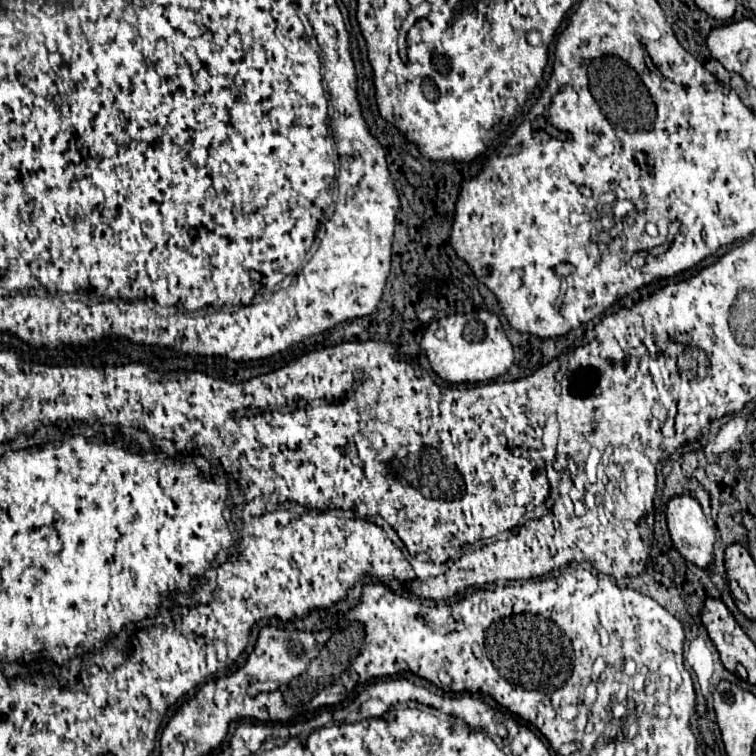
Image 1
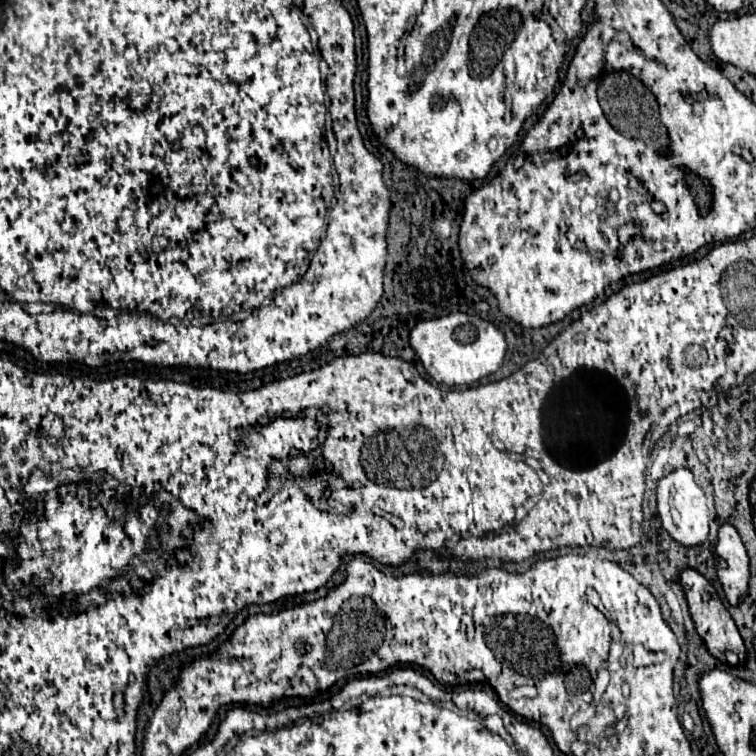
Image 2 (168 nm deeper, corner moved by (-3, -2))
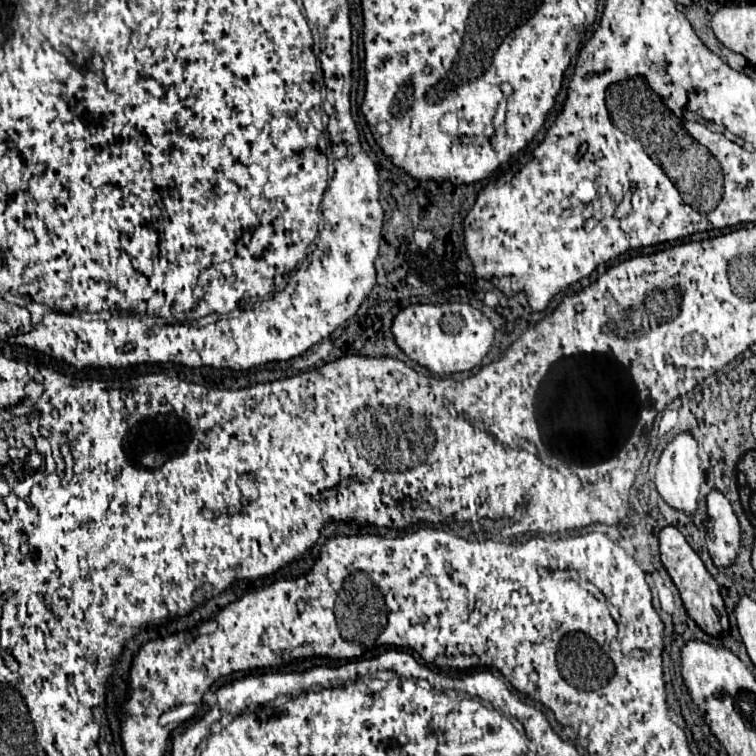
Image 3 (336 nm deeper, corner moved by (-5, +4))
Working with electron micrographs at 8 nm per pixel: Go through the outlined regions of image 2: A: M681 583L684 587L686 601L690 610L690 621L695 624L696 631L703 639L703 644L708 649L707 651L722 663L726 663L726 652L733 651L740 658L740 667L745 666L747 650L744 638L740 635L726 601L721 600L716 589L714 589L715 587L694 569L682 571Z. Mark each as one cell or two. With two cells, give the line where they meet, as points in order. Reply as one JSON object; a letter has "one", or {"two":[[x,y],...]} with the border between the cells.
{"A":"one"}

